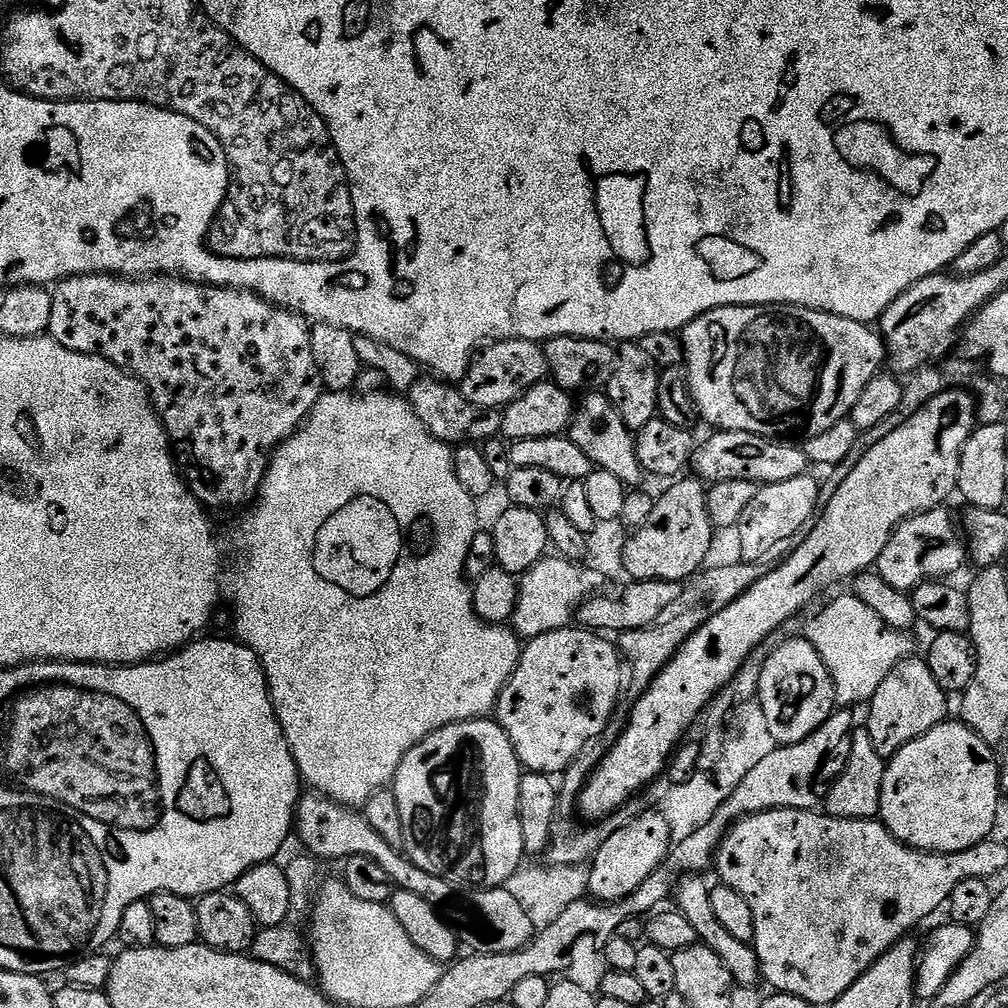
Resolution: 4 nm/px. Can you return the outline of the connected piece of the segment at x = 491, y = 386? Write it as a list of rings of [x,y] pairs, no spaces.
[[[497,340],[489,343],[469,363],[468,370],[463,373],[458,387],[460,393],[475,408],[481,410],[497,408],[498,410],[517,400],[527,388],[532,388],[535,384],[541,383],[545,379],[546,371],[547,364],[544,361],[543,349],[537,341]]]

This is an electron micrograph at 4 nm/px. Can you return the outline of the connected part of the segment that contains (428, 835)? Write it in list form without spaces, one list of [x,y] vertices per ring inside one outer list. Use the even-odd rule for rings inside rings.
[[[495,719],[463,720],[431,732],[426,739],[415,744],[402,758],[394,781],[394,791],[398,798],[398,814],[402,814],[402,830],[404,831],[402,848],[408,859],[414,861],[422,870],[426,870],[426,874],[434,874],[438,878],[450,881],[454,886],[483,886],[485,888],[504,886],[507,880],[522,867],[520,859],[525,859],[526,856],[520,821],[521,775],[522,765],[520,759],[516,757],[514,746]]]

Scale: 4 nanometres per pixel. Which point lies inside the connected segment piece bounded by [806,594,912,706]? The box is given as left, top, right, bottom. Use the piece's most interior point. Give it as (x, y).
(859, 649)

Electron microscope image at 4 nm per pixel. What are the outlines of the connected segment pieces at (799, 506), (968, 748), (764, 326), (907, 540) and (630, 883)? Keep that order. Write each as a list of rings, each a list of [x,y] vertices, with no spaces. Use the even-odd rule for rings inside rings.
[[[812,474],[795,476],[786,482],[763,485],[757,491],[754,502],[750,502],[746,510],[742,510],[742,516],[734,529],[734,535],[740,539],[739,559],[748,566],[772,566],[793,552],[805,535],[806,529],[817,519],[818,509],[821,507],[821,485],[821,481],[816,481]]]
[[[945,722],[934,726],[934,730],[930,730],[926,734],[922,734],[922,738],[914,738],[914,742],[910,742],[906,746],[902,746],[902,750],[898,750],[898,754],[894,754],[887,761],[884,769],[884,781],[882,782],[882,798],[880,799],[879,819],[894,834],[894,838],[898,838],[909,848],[918,848],[921,852],[942,852],[950,853],[958,850],[966,850],[975,844],[981,844],[983,840],[989,839],[993,835],[992,827],[996,824],[996,815],[1000,812],[1000,795],[1002,789],[1000,786],[1000,760],[995,756],[993,745],[988,744],[982,738],[978,738],[978,734],[974,734],[974,730],[970,730],[962,722]]]
[[[745,304],[703,312],[682,330],[682,349],[682,368],[688,371],[688,376],[686,375],[688,393],[692,395],[692,402],[696,405],[701,421],[704,419],[706,423],[713,424],[711,426],[713,429],[721,432],[749,432],[777,442],[803,442],[814,438],[817,434],[823,434],[825,430],[830,430],[830,426],[834,426],[839,420],[849,419],[854,402],[858,402],[858,394],[862,394],[866,382],[877,376],[881,371],[880,363],[883,365],[886,360],[886,349],[879,331],[857,320],[842,318],[829,312],[819,312],[813,308],[800,308],[797,304],[783,306]]]
[[[941,506],[930,512],[911,516],[898,525],[886,542],[874,568],[883,580],[890,582],[890,586],[894,586],[899,592],[911,593],[913,588],[925,584],[927,580],[952,578],[963,566],[964,560],[966,564],[969,559],[965,537],[957,521],[956,524],[952,521],[952,516],[946,509],[947,507]]]
[[[644,812],[625,828],[617,827],[590,860],[587,869],[588,892],[600,902],[624,900],[634,894],[634,890],[638,890],[638,886],[642,886],[642,882],[654,874],[654,870],[660,868],[667,860],[673,844],[672,828],[667,818],[656,812]]]

